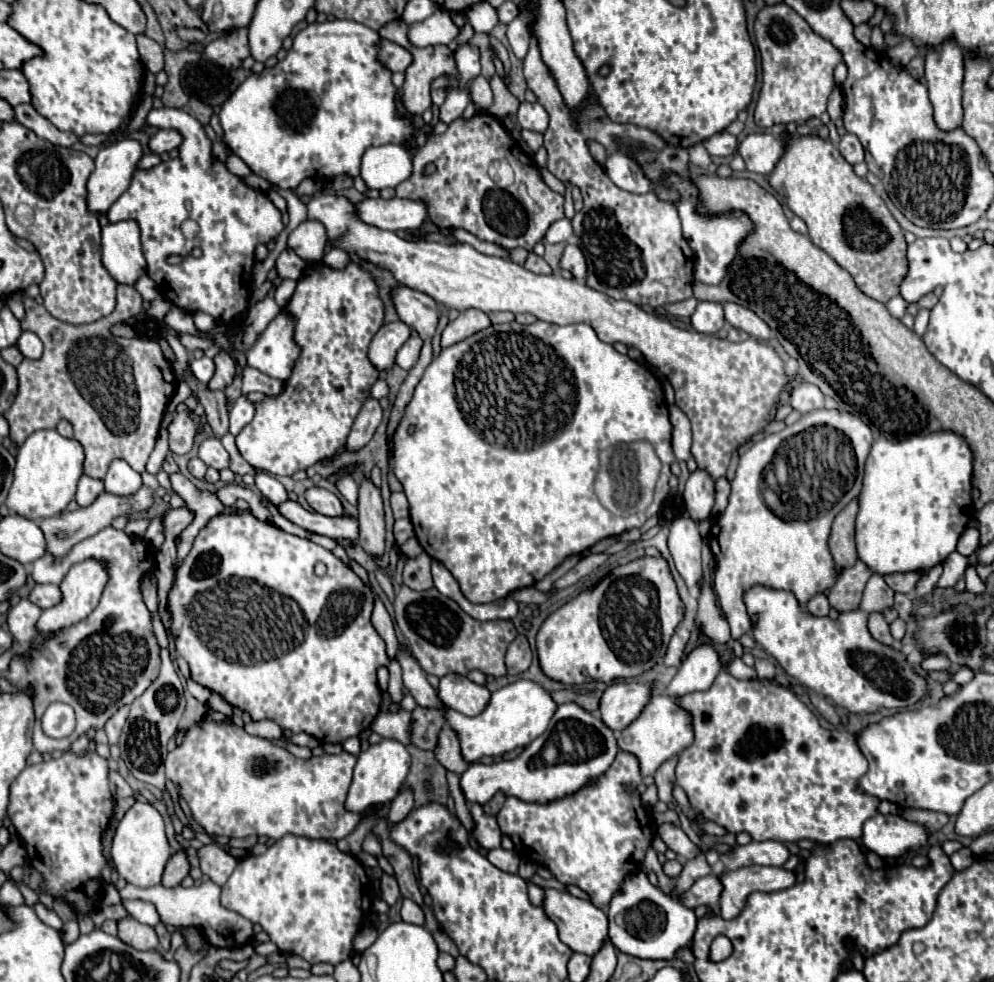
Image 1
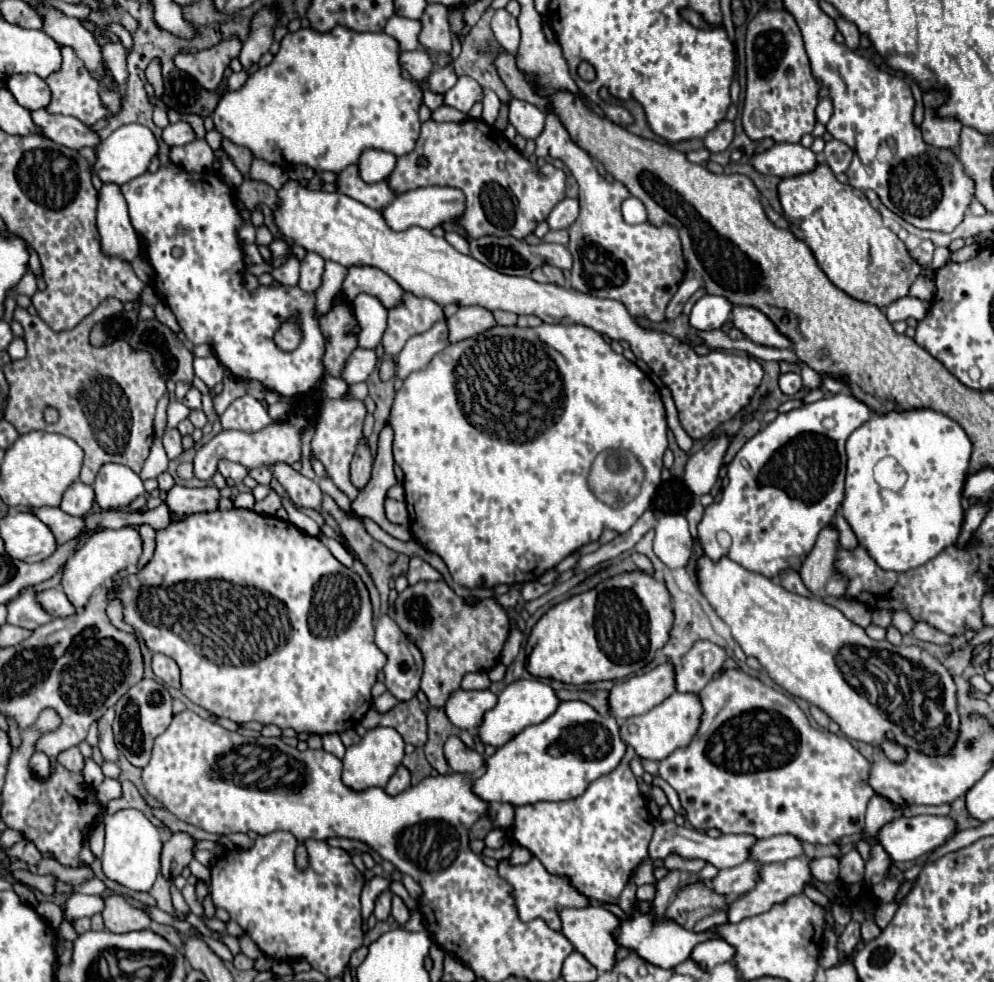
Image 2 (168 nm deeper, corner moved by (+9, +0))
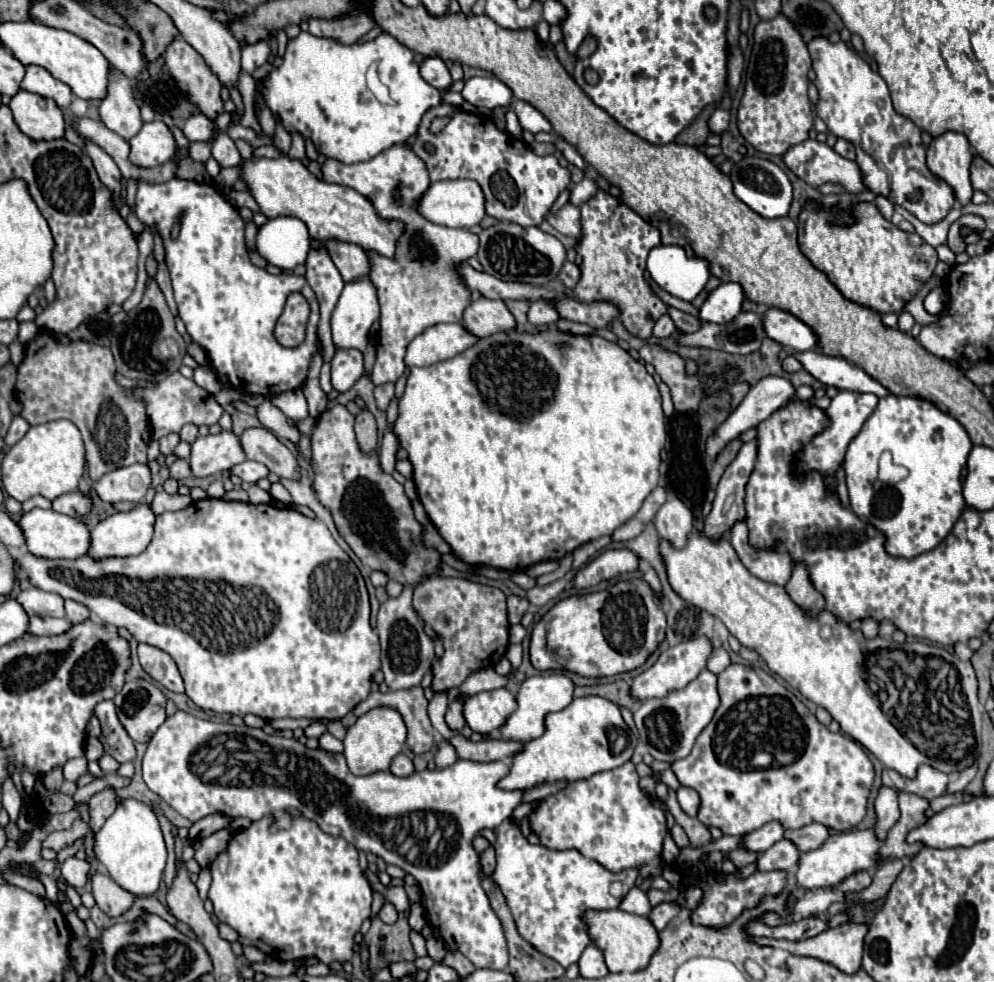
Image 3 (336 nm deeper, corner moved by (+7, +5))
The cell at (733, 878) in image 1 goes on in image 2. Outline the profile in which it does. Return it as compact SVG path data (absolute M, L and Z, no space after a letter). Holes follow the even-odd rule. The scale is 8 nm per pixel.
M800 856L800 858L786 860L786 862L776 862L776 864L764 864L762 870L760 870L760 880L758 880L756 888L750 890L750 892L746 892L742 898L738 898L738 900L734 900L730 904L728 920L736 924L736 922L740 922L744 918L764 914L774 904L780 904L780 902L788 900L790 896L802 894L804 892L804 886L808 886L810 880L812 880L812 872L810 872L810 858L808 856Z

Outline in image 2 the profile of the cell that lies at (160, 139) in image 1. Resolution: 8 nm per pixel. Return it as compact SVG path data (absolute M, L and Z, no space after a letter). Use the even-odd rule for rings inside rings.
M184 120L176 122L176 124L170 124L164 128L164 134L162 134L164 142L168 146L184 146L184 144L190 144L196 140L196 134L192 130L192 126Z

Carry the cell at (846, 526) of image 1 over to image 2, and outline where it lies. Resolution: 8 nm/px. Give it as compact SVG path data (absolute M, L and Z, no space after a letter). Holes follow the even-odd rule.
M826 526L818 534L812 552L798 570L804 586L808 586L808 590L816 598L842 596L846 590L848 580L834 568L836 548L838 548L838 530L834 526Z

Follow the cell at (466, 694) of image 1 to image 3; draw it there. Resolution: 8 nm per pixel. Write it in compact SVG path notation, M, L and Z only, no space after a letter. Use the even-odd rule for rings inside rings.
M506 689L482 691L466 699L464 719L472 731L486 735L498 731L514 709L516 709L514 693Z

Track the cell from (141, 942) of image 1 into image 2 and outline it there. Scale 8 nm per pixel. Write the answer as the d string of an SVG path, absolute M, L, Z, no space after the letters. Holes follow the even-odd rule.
M122 894L104 896L102 918L104 918L106 928L112 930L112 932L118 932L118 934L148 928L150 922L152 922L146 912L132 906Z

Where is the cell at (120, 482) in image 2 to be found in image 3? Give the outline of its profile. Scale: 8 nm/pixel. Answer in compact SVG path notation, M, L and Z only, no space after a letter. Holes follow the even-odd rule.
M130 465L130 467L118 467L106 473L102 479L92 481L92 489L106 503L118 503L118 501L142 503L150 483L152 477L146 465Z

